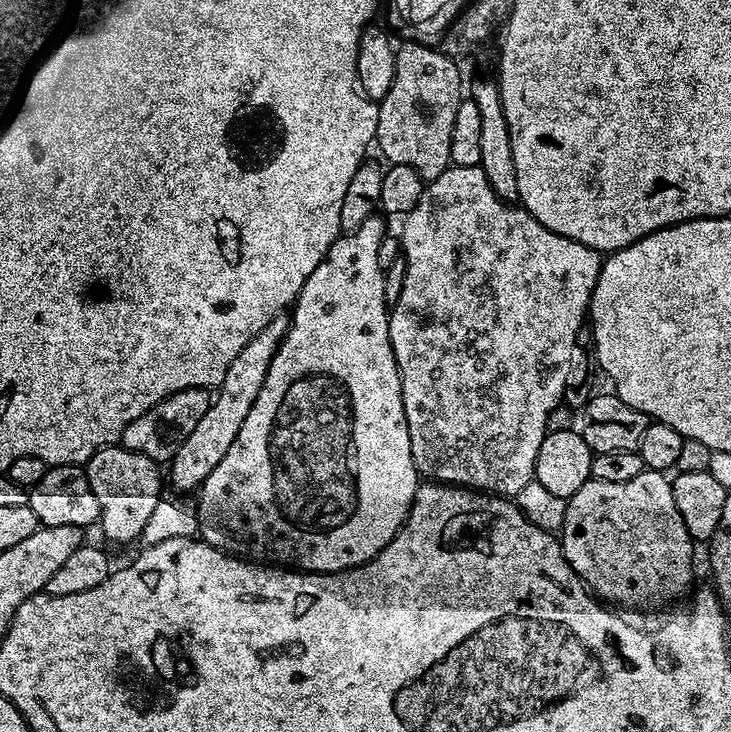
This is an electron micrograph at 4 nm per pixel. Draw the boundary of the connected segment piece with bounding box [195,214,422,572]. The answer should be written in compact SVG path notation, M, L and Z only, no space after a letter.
M380 214L371 216L362 222L362 226L358 226L358 230L337 236L324 255L324 261L317 266L314 274L310 274L310 278L306 278L290 312L288 333L270 362L266 382L262 382L262 390L258 390L258 398L254 398L254 406L250 406L250 414L246 414L246 422L242 422L242 430L238 430L234 446L226 450L226 458L210 470L198 489L200 500L195 501L198 536L205 544L222 548L241 558L267 562L272 566L287 566L302 572L345 572L348 568L356 568L374 559L404 526L422 477L414 466L410 430L406 426L406 410L402 402L400 371L388 333L390 305L384 301L384 269L378 266L378 246L382 246L386 235L383 219L385 217Z

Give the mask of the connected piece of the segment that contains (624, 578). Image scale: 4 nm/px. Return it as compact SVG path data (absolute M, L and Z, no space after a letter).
M645 470L642 474L638 474L638 478L630 478L630 482L598 482L590 478L567 501L568 509L566 510L566 522L562 529L564 557L566 558L566 562L570 562L570 566L580 575L580 579L588 585L589 589L591 589L601 601L607 602L612 606L619 606L624 610L644 610L649 607L647 604L660 606L665 602L679 601L676 599L678 599L684 591L687 593L689 589L693 587L692 547L694 547L694 541L691 534L686 530L686 522L682 522L682 514L678 514L678 506L674 506L672 481L665 473Z

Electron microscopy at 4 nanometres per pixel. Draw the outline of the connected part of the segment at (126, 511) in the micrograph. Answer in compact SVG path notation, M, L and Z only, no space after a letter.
M122 446L100 448L89 458L86 465L88 481L90 490L94 490L98 498L98 528L104 531L106 539L116 544L128 544L131 540L139 541L143 537L146 522L150 522L150 514L154 514L162 499L160 472L156 468L159 468L157 461Z

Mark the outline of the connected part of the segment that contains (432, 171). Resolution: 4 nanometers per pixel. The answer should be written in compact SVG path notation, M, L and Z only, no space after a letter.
M404 44L396 48L394 82L379 101L375 143L389 165L410 166L425 182L438 178L452 164L450 137L454 117L462 99L457 61L444 55L439 47Z

